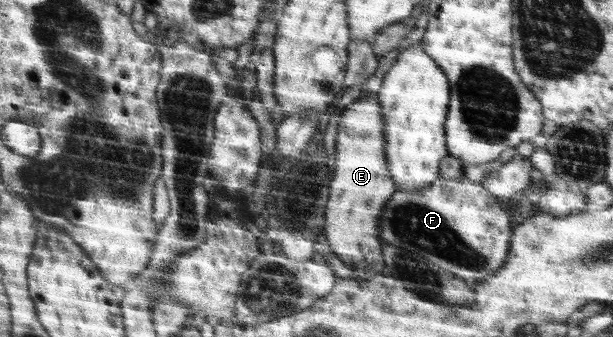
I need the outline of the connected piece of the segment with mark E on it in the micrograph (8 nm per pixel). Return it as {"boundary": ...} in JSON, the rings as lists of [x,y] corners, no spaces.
{"boundary":[[[361,95],[355,101],[345,106],[340,121],[338,121],[338,136],[336,136],[335,171],[330,180],[329,197],[325,208],[323,232],[327,238],[331,254],[340,261],[350,265],[354,272],[350,279],[363,280],[382,273],[385,268],[385,256],[380,250],[380,232],[378,232],[378,217],[382,207],[395,193],[394,179],[386,165],[386,125],[380,109],[378,95]]]}

